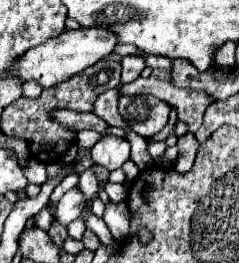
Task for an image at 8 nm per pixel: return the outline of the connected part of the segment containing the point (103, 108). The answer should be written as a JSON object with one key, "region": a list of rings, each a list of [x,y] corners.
{"region":[[[109,90],[107,94],[99,96],[95,102],[95,114],[99,114],[109,126],[119,126],[123,130],[129,130],[127,122],[121,120],[121,116],[117,112],[117,98],[119,98],[117,90]]]}

